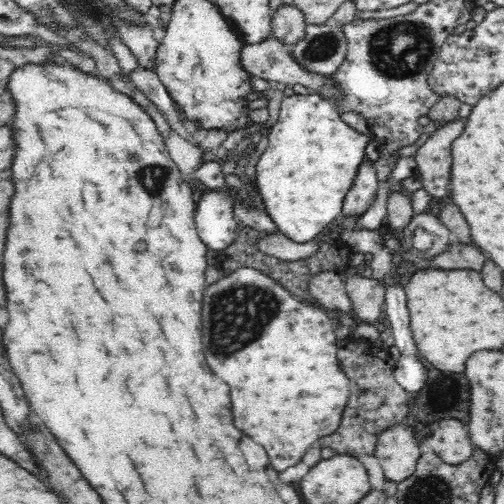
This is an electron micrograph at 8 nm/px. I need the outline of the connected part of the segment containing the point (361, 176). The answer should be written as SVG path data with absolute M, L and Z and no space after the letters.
M364 156L351 189L346 193L342 214L345 216L364 214L372 206L372 202L376 198L378 183L379 178L377 177L374 162Z

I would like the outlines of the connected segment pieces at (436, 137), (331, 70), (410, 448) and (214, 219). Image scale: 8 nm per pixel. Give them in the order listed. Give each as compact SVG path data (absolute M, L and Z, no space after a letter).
M462 120L445 123L435 130L417 149L415 154L416 174L432 198L443 198L448 192L450 184L450 144L464 132Z
M334 23L306 27L302 42L290 46L292 57L310 72L332 76L346 60L347 38L341 26Z
M399 424L382 431L374 450L382 465L385 481L392 481L395 485L412 477L421 453L416 434Z
M210 191L202 196L196 207L195 227L201 241L216 252L236 240L240 222L232 211L232 200L224 191Z

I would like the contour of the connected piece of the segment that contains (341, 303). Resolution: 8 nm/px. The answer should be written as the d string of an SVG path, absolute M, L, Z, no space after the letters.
M321 272L311 278L307 290L313 302L320 305L323 310L351 314L351 300L344 284L342 272Z

